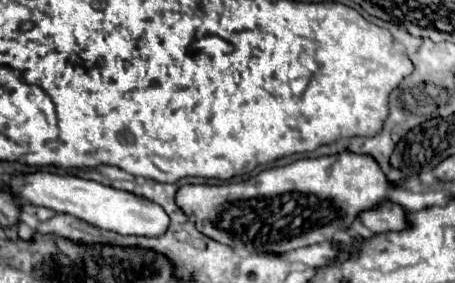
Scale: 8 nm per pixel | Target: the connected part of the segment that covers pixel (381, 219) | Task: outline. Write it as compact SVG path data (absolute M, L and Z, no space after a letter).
M392 201L382 203L380 209L364 211L364 215L360 215L360 221L374 233L402 231L402 229L408 227L406 209L400 207L398 203L392 203Z

